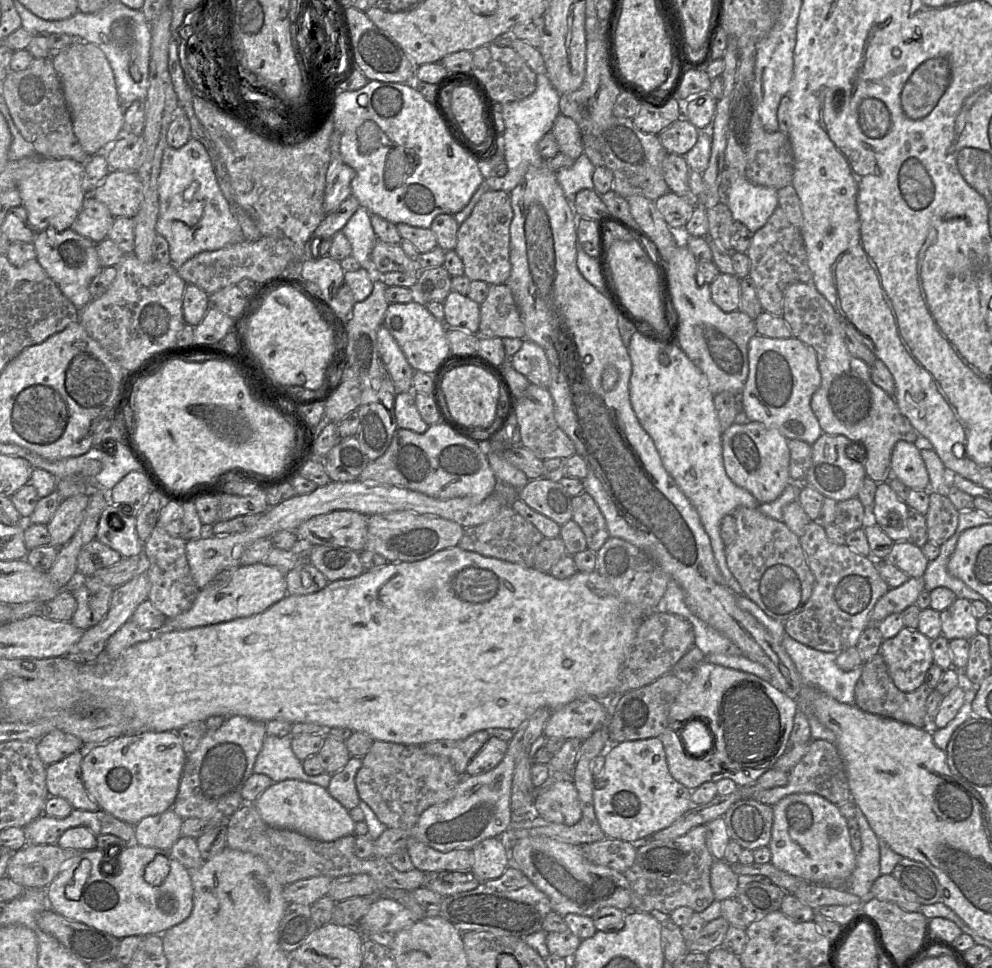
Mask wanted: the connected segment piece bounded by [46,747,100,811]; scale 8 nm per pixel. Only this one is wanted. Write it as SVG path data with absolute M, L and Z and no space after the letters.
M86 747L76 751L62 760L46 766L46 786L51 797L67 800L73 809L84 811L100 810L97 802L85 788L81 764Z

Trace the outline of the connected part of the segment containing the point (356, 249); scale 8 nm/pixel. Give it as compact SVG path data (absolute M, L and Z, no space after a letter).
M361 207L353 214L341 230L352 246L352 256L362 269L372 275L372 281L381 280L384 274L373 271L372 250L376 243L376 235L372 228L370 212Z

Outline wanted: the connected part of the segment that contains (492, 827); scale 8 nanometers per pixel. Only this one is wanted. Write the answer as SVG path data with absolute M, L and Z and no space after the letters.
M539 708L514 731L504 758L485 774L463 776L454 797L422 812L417 823L409 829L386 829L373 843L374 858L388 859L393 853L406 849L410 839L422 842L438 851L473 849L489 837L500 837L511 826L513 813L511 794L514 769L523 752L543 734L544 726L553 711Z

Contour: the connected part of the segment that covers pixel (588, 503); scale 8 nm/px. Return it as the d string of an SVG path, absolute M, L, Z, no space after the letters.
M587 493L572 498L573 517L582 529L587 549L597 553L610 537L606 521L594 499Z

